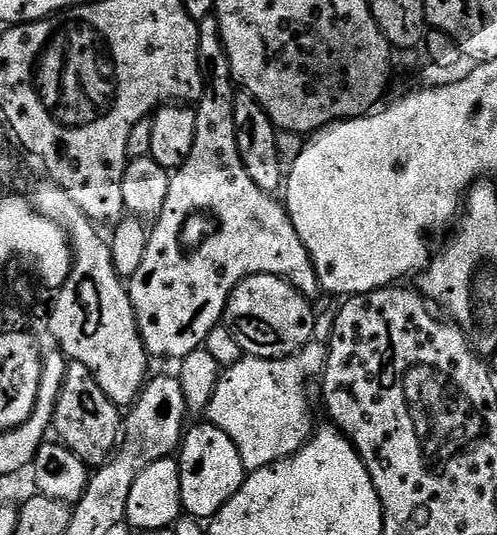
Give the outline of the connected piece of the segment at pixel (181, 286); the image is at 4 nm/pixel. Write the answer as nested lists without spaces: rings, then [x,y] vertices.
[[[210,16],[198,21],[198,26],[199,69],[203,89],[194,109],[196,137],[193,138],[192,152],[187,161],[174,170],[165,206],[147,237],[145,258],[137,274],[129,277],[131,305],[143,344],[147,347],[147,355],[151,358],[168,356],[171,360],[183,360],[193,355],[198,348],[200,351],[206,345],[209,330],[221,323],[232,290],[250,276],[279,276],[308,298],[315,298],[321,292],[309,250],[305,250],[286,207],[280,201],[278,204],[272,193],[261,190],[249,178],[239,157],[234,126],[237,85],[225,54],[219,19]]]

